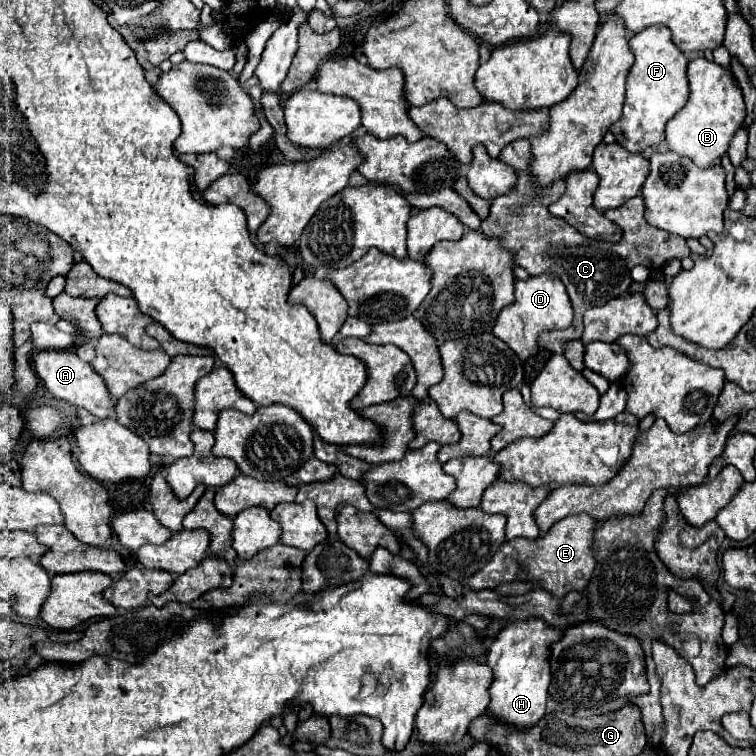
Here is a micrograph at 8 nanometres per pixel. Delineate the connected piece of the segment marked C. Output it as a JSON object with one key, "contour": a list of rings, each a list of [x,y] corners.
{"contour":[[[517,139],[509,143],[501,155],[501,161],[507,161],[517,171],[517,187],[513,193],[507,193],[505,197],[497,197],[491,201],[491,211],[487,219],[481,223],[481,231],[489,237],[499,237],[503,245],[517,253],[515,263],[525,267],[531,275],[541,273],[553,273],[557,275],[563,285],[567,287],[567,295],[573,303],[575,317],[569,329],[563,331],[549,331],[539,337],[539,345],[543,349],[549,349],[551,353],[565,353],[565,343],[579,339],[583,333],[583,313],[591,307],[605,305],[609,299],[623,295],[633,279],[631,269],[635,265],[645,263],[643,253],[667,253],[667,261],[671,257],[685,259],[691,255],[691,249],[687,247],[683,237],[677,237],[673,233],[665,233],[663,229],[651,227],[645,221],[645,201],[641,195],[633,197],[629,203],[615,207],[615,223],[621,225],[623,237],[619,243],[603,243],[603,241],[589,241],[583,233],[579,233],[575,227],[571,227],[565,219],[555,217],[549,213],[549,205],[557,201],[565,191],[565,181],[557,179],[545,189],[539,189],[535,185],[535,175],[529,169],[529,163],[533,161],[533,153],[527,139]]]}

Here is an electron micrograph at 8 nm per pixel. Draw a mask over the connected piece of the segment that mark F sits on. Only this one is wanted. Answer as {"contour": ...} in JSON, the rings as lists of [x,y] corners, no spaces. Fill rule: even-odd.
{"contour":[[[653,25],[635,33],[629,39],[629,47],[635,53],[635,63],[627,77],[627,97],[623,105],[623,115],[611,125],[611,131],[619,145],[631,153],[641,153],[647,147],[657,147],[665,139],[667,121],[685,107],[689,97],[687,77],[681,75],[679,67],[687,67],[687,57],[671,41],[669,29],[665,25]]]}

